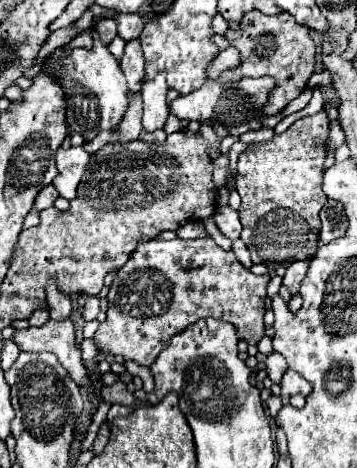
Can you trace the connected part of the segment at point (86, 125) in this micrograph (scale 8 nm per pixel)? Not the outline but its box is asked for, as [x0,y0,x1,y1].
[43,29,127,139]

